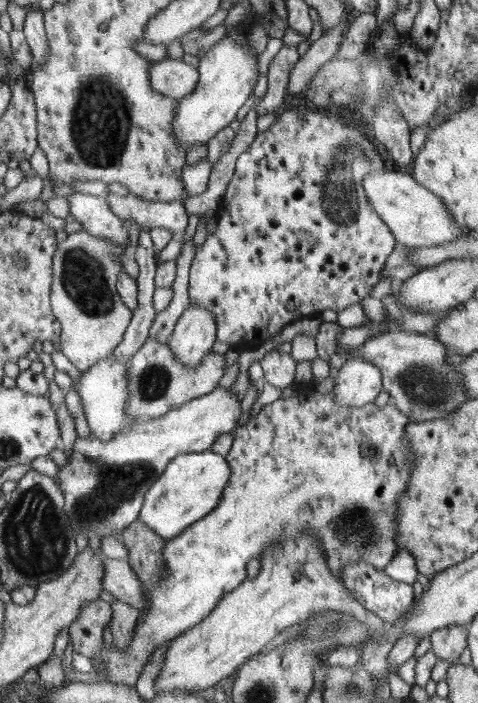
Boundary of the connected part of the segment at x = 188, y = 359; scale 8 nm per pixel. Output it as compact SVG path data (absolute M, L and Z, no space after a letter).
M190 305L177 320L167 346L174 358L194 370L213 348L217 337L215 317L206 309Z

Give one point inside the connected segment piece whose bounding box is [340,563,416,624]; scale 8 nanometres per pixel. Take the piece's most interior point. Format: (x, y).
(389, 599)

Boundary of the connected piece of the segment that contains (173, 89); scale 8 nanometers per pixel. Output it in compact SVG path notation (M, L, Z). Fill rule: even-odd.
M166 58L150 62L151 84L156 92L173 99L184 99L199 86L200 74L194 66Z

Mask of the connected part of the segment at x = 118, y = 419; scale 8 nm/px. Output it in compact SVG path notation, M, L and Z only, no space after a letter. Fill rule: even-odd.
M109 357L100 359L98 363L91 366L89 370L82 371L82 375L73 381L73 386L84 404L86 421L91 434L107 441L116 438L118 431L130 426L132 418L127 416L127 400L130 400L131 381L128 380L128 363L120 363L120 360L110 360Z

